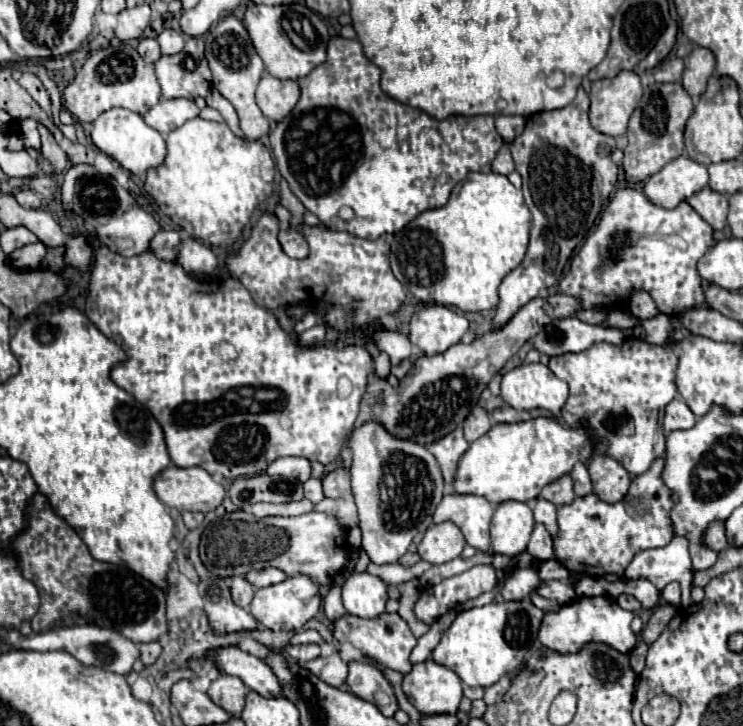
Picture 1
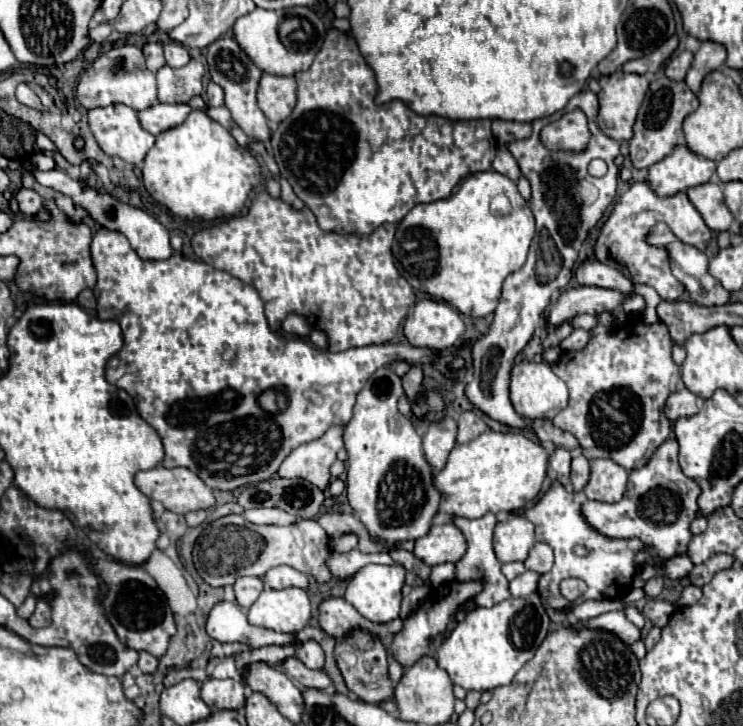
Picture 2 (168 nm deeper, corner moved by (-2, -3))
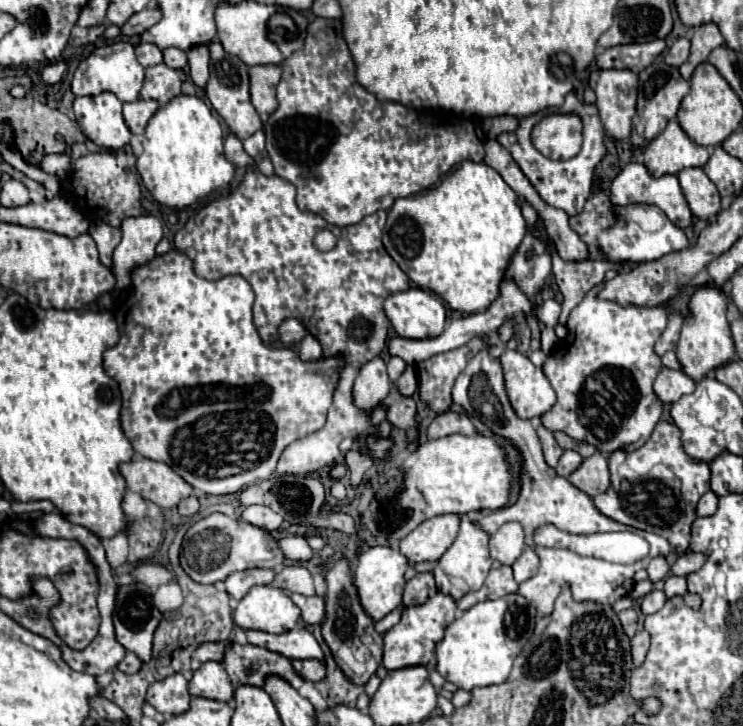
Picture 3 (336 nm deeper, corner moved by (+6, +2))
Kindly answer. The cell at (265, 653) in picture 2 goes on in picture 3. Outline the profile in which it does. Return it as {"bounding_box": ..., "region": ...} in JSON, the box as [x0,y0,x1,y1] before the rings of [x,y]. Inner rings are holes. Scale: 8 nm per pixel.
{"bounding_box":[194,642,226,668],"region":[[[206,642],[206,644],[200,644],[198,652],[194,652],[194,668],[196,668],[196,658],[198,658],[198,662],[208,662],[208,660],[222,662],[224,648],[226,648],[224,642]]]}

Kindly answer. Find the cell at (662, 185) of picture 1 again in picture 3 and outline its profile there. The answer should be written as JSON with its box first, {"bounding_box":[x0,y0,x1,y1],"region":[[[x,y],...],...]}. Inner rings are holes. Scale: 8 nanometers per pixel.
{"bounding_box":[644,120,710,178],"region":[[[670,120],[662,134],[648,142],[644,148],[644,164],[654,178],[664,174],[678,174],[684,168],[704,166],[710,152],[694,144],[676,120]]]}

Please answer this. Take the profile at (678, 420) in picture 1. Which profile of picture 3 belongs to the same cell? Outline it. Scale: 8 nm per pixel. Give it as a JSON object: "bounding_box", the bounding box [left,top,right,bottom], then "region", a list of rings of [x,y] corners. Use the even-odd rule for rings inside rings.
{"bounding_box":[654,368,694,404],"region":[[[662,368],[658,378],[654,380],[654,392],[662,402],[674,404],[680,396],[694,392],[694,380],[682,370]]]}

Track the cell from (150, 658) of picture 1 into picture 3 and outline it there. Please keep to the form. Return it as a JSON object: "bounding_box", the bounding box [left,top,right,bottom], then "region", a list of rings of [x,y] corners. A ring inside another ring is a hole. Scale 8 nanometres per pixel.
{"bounding_box":[118,652,142,674],"region":[[[126,652],[124,660],[118,664],[118,670],[124,672],[124,674],[134,674],[134,672],[138,672],[140,666],[142,666],[142,662],[138,660],[138,656],[132,654],[132,652]]]}

